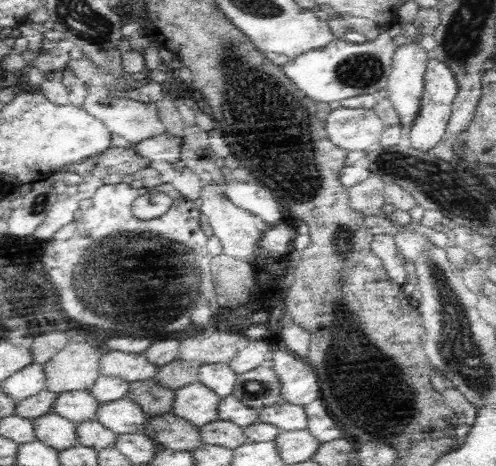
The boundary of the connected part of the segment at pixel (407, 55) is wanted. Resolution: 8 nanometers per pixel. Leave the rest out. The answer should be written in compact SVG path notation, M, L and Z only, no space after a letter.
M413 39L398 47L394 55L387 90L405 134L420 115L428 58L428 51Z

